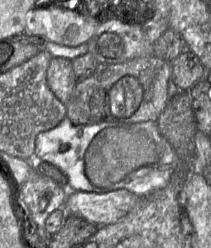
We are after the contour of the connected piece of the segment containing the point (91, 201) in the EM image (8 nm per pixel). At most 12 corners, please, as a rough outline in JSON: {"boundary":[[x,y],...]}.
{"boundary":[[127,189],[69,190],[64,208],[96,226],[125,217],[140,199]]}

